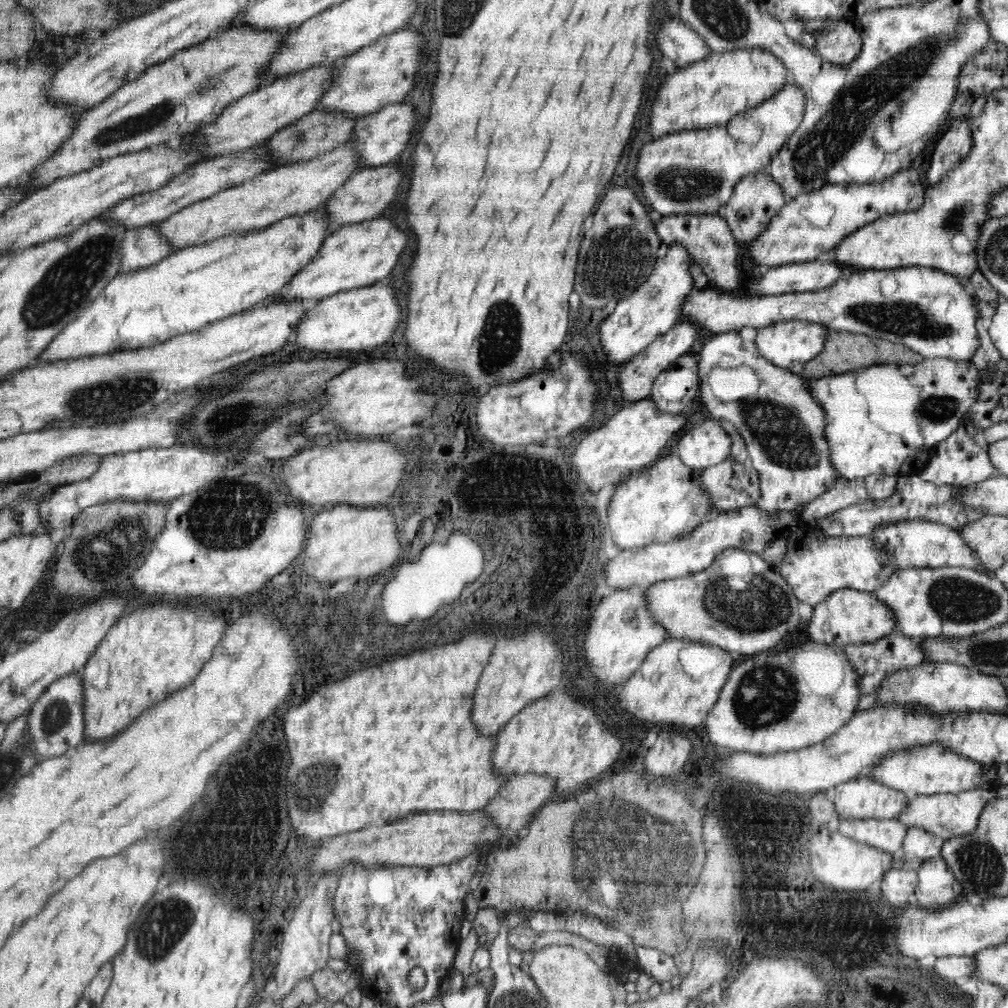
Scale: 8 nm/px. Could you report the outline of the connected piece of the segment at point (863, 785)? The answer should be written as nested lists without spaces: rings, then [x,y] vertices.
[[[860,774],[840,783],[832,791],[838,820],[898,819],[907,808],[910,796]]]

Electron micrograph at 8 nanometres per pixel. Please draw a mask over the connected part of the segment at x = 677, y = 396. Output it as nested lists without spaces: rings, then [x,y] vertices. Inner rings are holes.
[[[690,356],[678,357],[666,370],[663,370],[651,388],[650,397],[658,411],[675,415],[681,413],[688,402],[696,398],[700,390],[698,361]]]

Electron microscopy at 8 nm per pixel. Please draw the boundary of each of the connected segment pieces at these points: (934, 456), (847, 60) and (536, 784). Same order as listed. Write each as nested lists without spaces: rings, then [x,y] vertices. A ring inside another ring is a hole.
[[[964,419],[961,428],[953,432],[947,440],[942,440],[938,446],[935,446],[926,466],[918,475],[922,480],[934,483],[934,485],[970,485],[984,482],[988,477],[996,474],[987,446],[988,442],[983,428],[974,425],[970,419]]]
[[[822,20],[820,23],[824,21],[831,22],[819,29],[816,29],[813,32],[813,38],[815,38],[815,42],[811,43],[812,50],[820,55],[822,59],[827,62],[836,65],[850,65],[858,56],[860,56],[860,52],[862,52],[862,39],[858,34],[857,28],[853,25],[852,20]]]
[[[522,773],[510,778],[500,788],[498,794],[482,809],[482,812],[486,813],[486,817],[490,817],[490,821],[495,826],[499,827],[499,833],[502,833],[500,837],[509,840],[519,838],[539,808],[552,799],[552,792],[554,792],[554,777]]]

